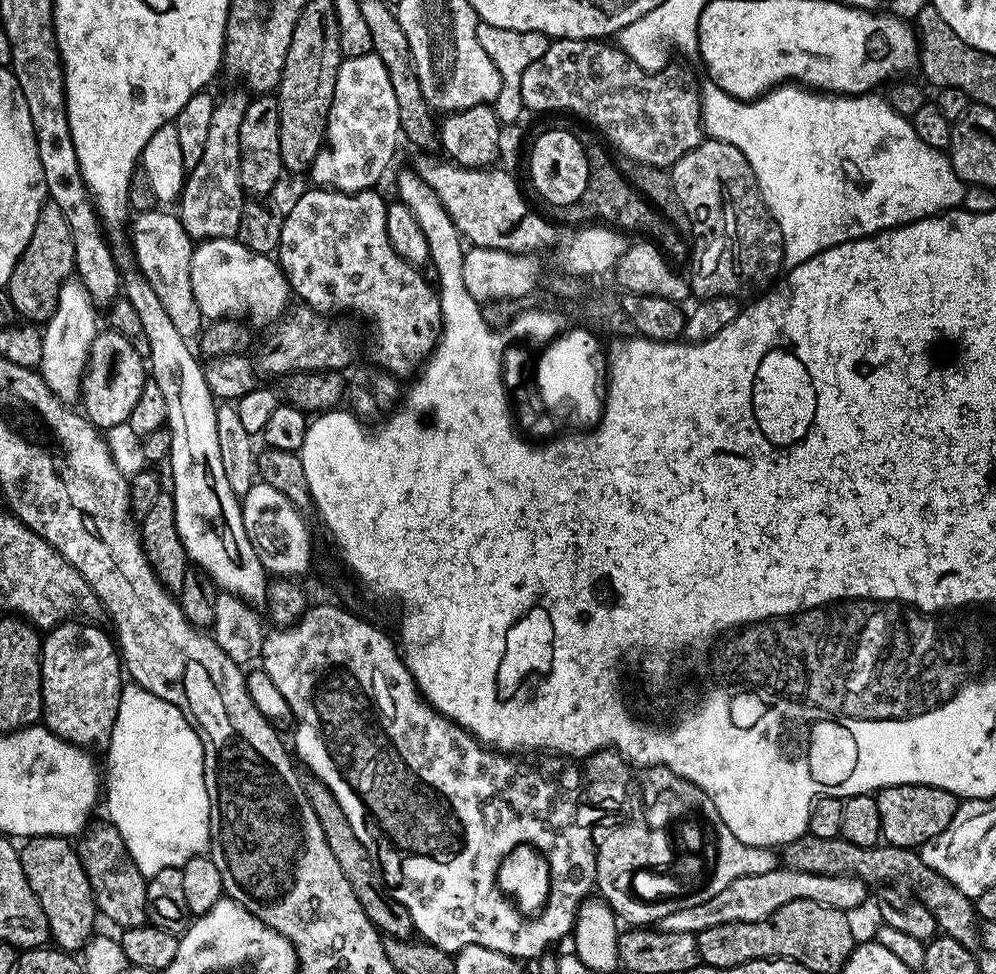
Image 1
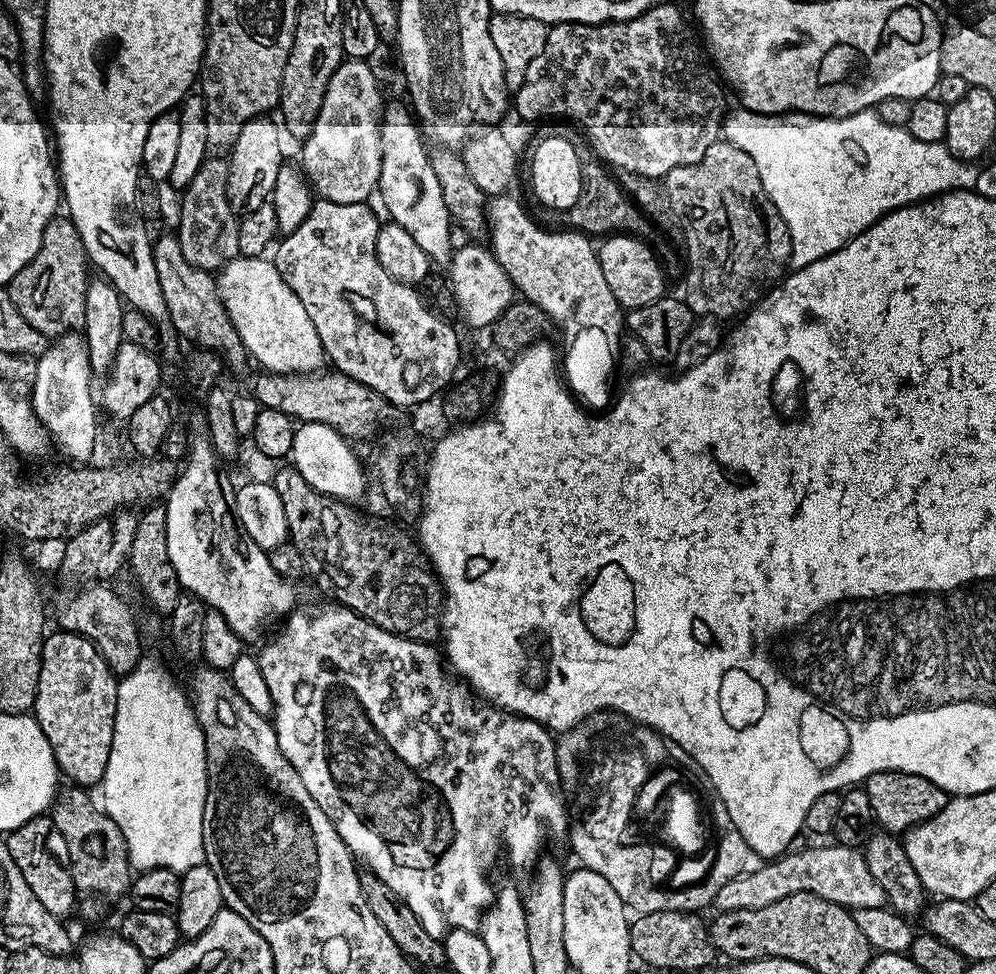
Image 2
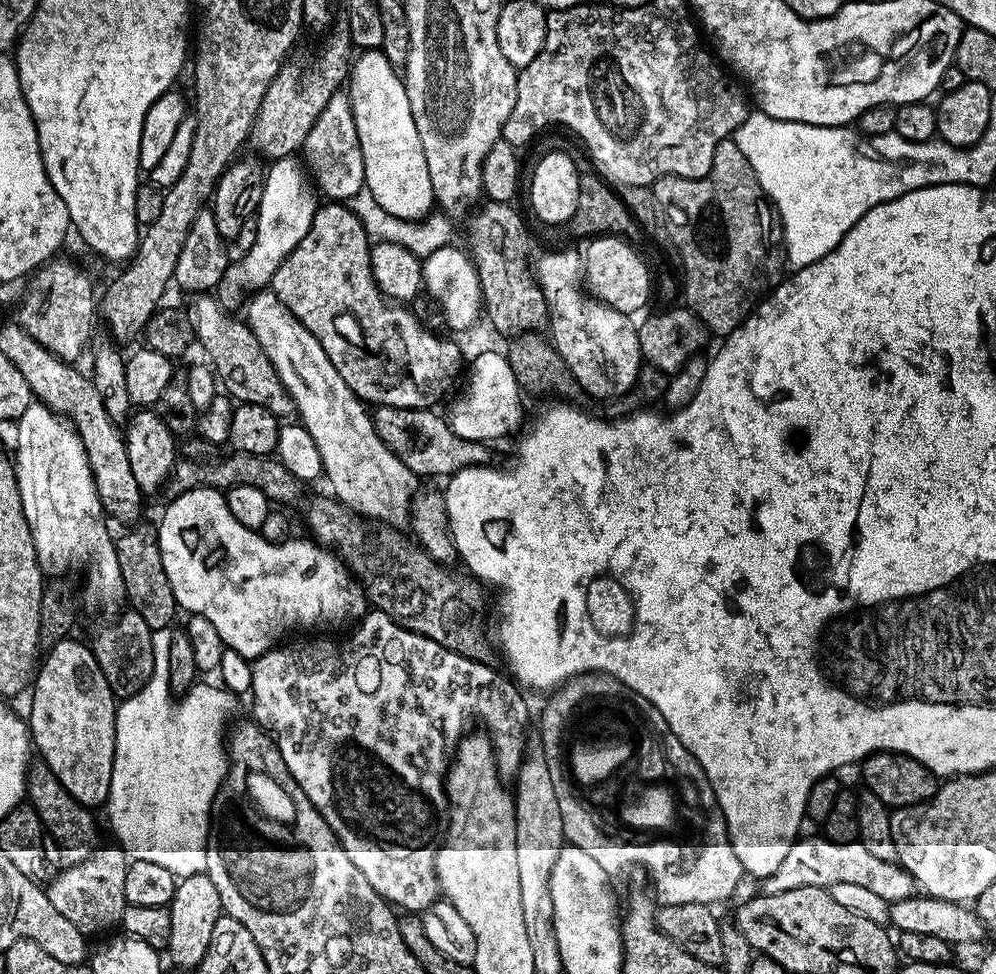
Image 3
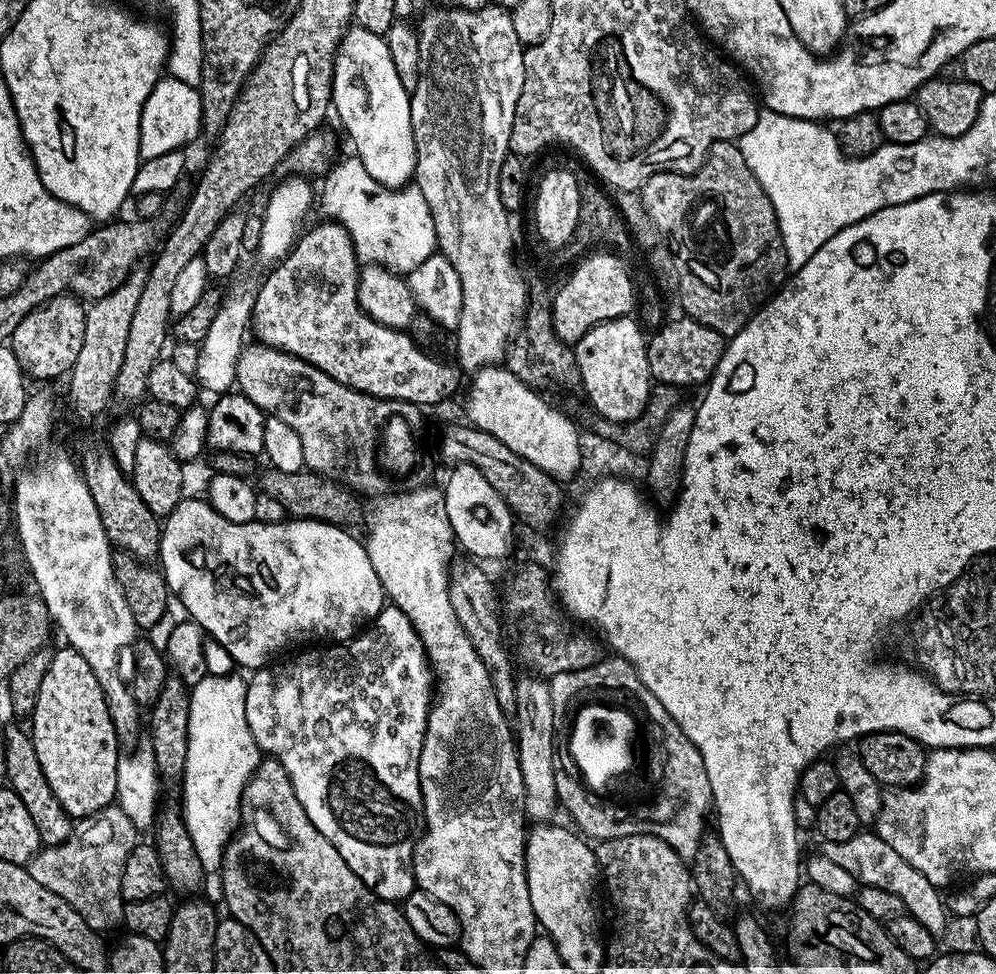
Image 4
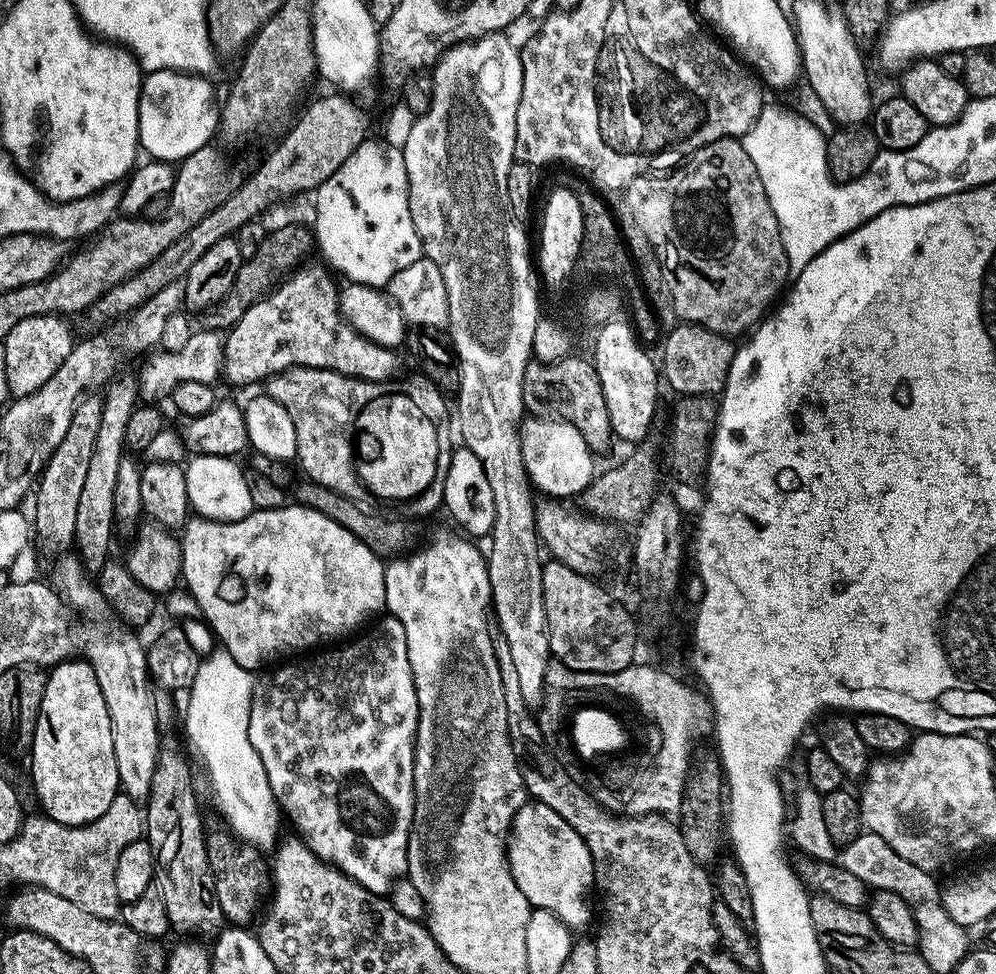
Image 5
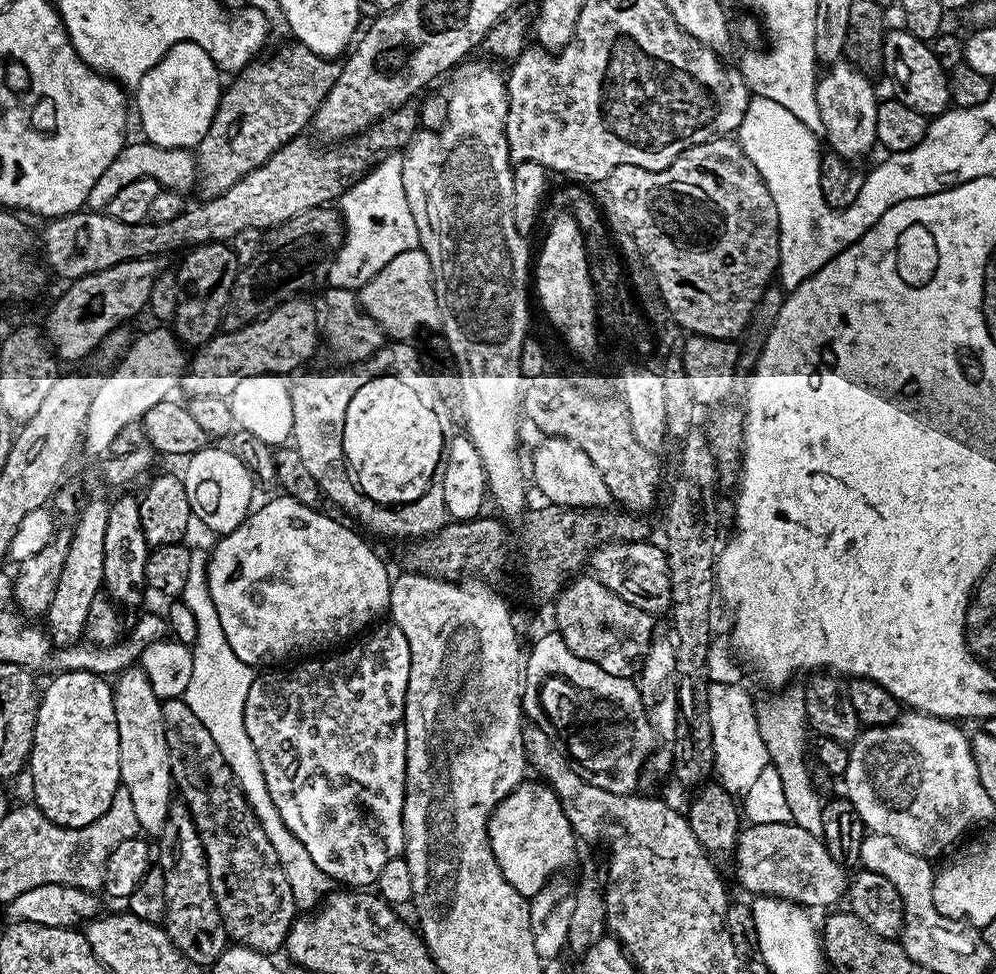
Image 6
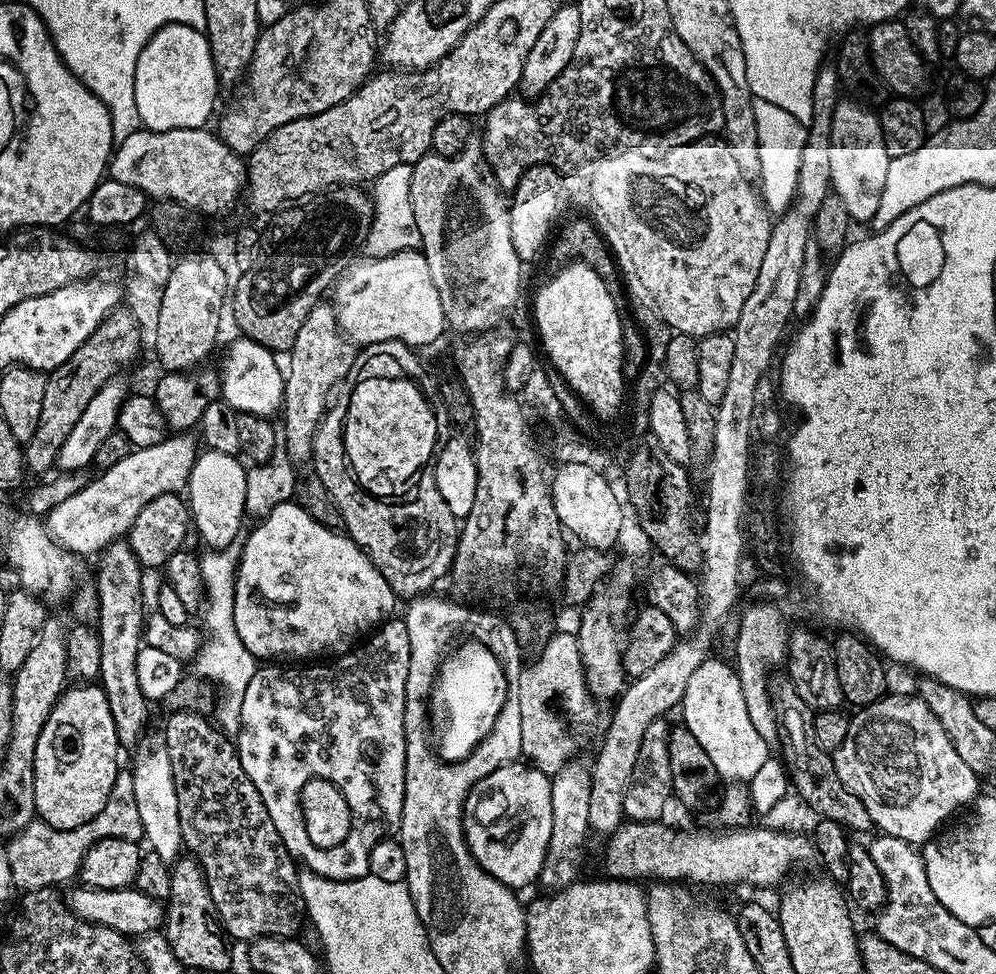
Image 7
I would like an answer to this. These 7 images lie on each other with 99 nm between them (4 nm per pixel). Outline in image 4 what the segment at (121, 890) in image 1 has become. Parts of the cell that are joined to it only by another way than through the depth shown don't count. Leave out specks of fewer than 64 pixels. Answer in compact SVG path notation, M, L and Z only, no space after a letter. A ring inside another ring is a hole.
M8 724L4 728L4 772L8 775L7 787L13 788L26 805L34 826L38 826L41 845L58 846L66 842L74 827L73 817L62 810L62 802L54 798L54 790L50 790L50 782L46 782L46 774L42 774L42 766L38 762L38 754L32 745L31 735L24 732L16 724Z

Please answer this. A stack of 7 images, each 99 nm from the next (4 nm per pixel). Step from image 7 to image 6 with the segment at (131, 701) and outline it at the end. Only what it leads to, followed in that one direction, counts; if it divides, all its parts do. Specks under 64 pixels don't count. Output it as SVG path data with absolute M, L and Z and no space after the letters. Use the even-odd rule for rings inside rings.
M134 495L120 496L108 506L106 518L106 542L102 561L104 582L103 591L121 609L136 608L144 600L146 585L144 574L150 546L146 542L146 534L142 534L142 518L140 517L140 502Z

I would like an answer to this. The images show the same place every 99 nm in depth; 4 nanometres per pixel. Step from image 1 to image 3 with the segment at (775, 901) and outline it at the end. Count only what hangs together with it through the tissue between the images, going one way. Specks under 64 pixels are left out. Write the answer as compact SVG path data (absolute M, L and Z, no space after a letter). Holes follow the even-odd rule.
M823 838L817 840L797 839L790 846L786 859L778 865L774 874L763 877L763 891L767 894L778 894L782 890L794 890L798 886L818 886L829 889L834 883L850 883L866 886L871 893L885 898L903 898L917 891L915 880L899 863L874 858L870 850L862 843L835 844Z

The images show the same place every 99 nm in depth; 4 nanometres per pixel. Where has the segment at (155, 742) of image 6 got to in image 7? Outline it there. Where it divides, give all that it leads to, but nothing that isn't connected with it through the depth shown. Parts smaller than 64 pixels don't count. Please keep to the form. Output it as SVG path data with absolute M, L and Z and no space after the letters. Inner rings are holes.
M156 746L153 752L140 756L136 765L130 768L134 778L134 799L138 814L142 818L143 839L148 840L147 847L162 858L168 865L176 863L182 852L183 836L179 829L178 799L175 793L174 776L171 773L170 760L163 746Z

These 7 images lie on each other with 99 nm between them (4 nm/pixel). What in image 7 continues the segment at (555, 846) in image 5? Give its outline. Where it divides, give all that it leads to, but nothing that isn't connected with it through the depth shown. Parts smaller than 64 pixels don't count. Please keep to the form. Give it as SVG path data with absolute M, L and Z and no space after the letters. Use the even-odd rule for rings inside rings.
M513 762L473 785L464 806L464 840L472 857L498 882L513 890L535 885L548 853L552 829L552 782L542 770Z

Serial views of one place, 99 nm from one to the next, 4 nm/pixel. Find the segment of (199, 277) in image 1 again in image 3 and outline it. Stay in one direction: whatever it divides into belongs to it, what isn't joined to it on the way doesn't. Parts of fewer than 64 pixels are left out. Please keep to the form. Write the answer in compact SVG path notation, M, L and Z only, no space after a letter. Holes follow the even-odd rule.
M271 290L256 292L247 301L247 310L248 327L251 328L254 338L258 338L266 356L270 358L284 389L292 396L298 416L300 412L299 423L310 434L310 438L314 438L314 446L318 446L320 461L324 466L323 475L326 480L328 476L328 484L332 487L331 495L365 521L379 522L384 526L407 525L412 501L418 491L418 477L377 434L373 413L366 407L365 401L358 399L350 390L350 386L346 386L342 374L334 370L334 362L326 358L326 350L322 350L318 338L314 338L314 334L310 334L310 330L306 330L306 326L302 326L298 318L294 318L292 311Z

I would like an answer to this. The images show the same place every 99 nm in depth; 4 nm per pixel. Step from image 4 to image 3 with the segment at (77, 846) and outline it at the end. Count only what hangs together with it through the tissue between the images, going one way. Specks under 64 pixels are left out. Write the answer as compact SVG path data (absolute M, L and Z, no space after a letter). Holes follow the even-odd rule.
M97 847L92 855L81 864L67 865L56 877L51 877L52 885L46 891L50 902L54 902L54 910L62 914L62 918L70 918L80 932L104 932L107 928L117 927L125 910L124 887L126 886L126 870L130 860L123 848Z

